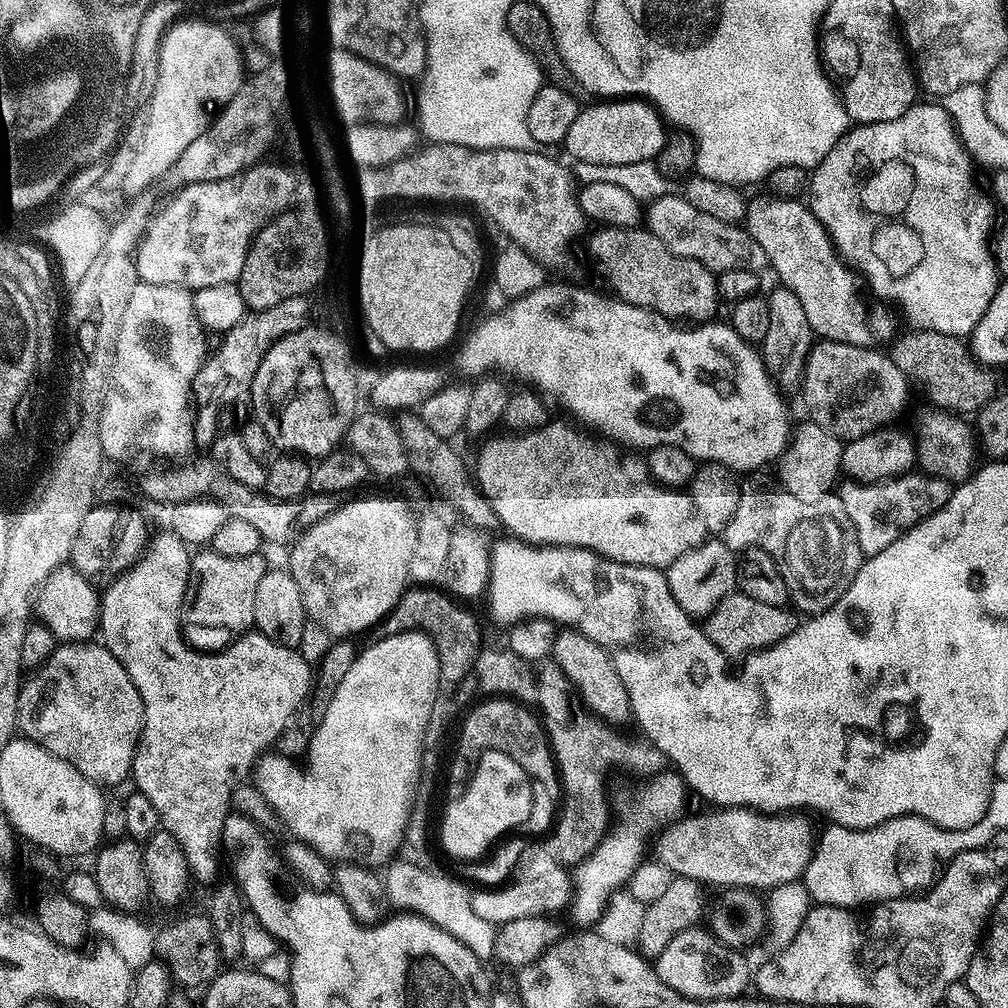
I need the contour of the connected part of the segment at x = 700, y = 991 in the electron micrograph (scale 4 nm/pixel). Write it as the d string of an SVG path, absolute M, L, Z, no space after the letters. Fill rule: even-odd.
M693 926L670 938L666 950L662 950L662 954L654 960L658 978L662 978L666 986L674 986L678 994L695 1000L717 1000L747 993L750 988L750 968L748 972L745 953L741 949L726 946L712 931L704 929L703 932L702 929Z

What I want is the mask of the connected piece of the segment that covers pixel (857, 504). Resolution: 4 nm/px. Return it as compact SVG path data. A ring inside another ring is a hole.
M909 474L899 476L897 480L883 480L881 484L844 482L839 485L838 493L840 492L840 504L844 507L844 516L852 523L852 532L856 535L853 536L854 543L859 546L865 557L869 557L882 554L882 550L886 550L890 542L894 542L905 532L909 532L911 528L918 526L926 518L930 518L930 514L942 510L942 506L950 502L953 487L953 481L950 480L939 480L936 476L927 474Z

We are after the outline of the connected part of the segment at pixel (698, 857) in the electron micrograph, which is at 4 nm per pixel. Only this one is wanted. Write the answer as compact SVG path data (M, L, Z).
M717 807L708 811L712 812L700 812L697 816L686 817L685 820L677 819L665 827L655 841L655 855L672 871L673 877L696 880L701 886L717 884L720 890L729 888L770 890L774 886L782 886L786 882L794 882L803 877L818 839L817 833L815 831L812 833L811 822L804 817L807 815L769 814L757 812L755 808Z

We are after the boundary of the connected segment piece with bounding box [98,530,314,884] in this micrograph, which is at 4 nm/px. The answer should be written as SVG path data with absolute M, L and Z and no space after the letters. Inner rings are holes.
M163 530L151 539L143 556L136 561L127 571L120 573L111 581L108 589L103 589L100 597L100 626L98 629L99 639L105 648L118 658L118 662L124 664L126 674L130 674L130 682L138 690L138 694L144 703L144 725L140 731L140 745L136 747L136 757L132 763L131 779L136 782L136 790L141 792L146 798L150 798L150 803L154 805L154 810L158 810L161 829L174 838L178 838L178 846L182 846L182 854L186 854L188 871L193 881L201 880L208 884L216 876L216 871L220 868L220 852L222 845L220 842L220 831L230 815L228 803L232 800L232 787L239 782L240 776L244 776L253 771L254 763L261 754L279 738L284 732L284 727L292 720L292 715L300 708L300 703L309 699L314 683L314 672L310 665L300 657L299 651L295 648L287 648L281 644L275 644L270 638L260 636L260 656L248 656L252 652L252 644L248 638L236 638L229 648L224 648L221 652L195 652L190 645L184 641L184 636L180 633L180 624L182 625L182 605L184 603L184 588L188 585L188 575L190 574L190 555L189 545L184 544L174 535L171 530Z

